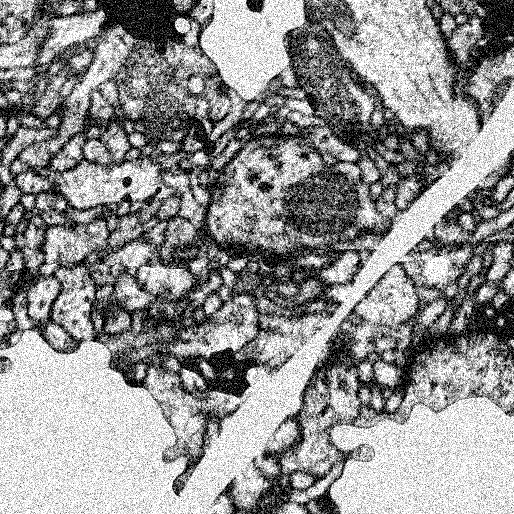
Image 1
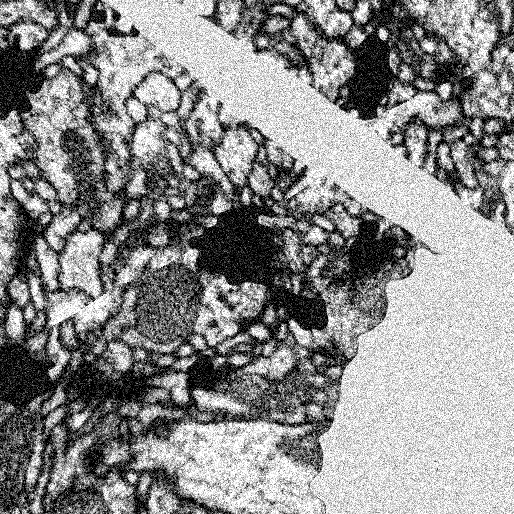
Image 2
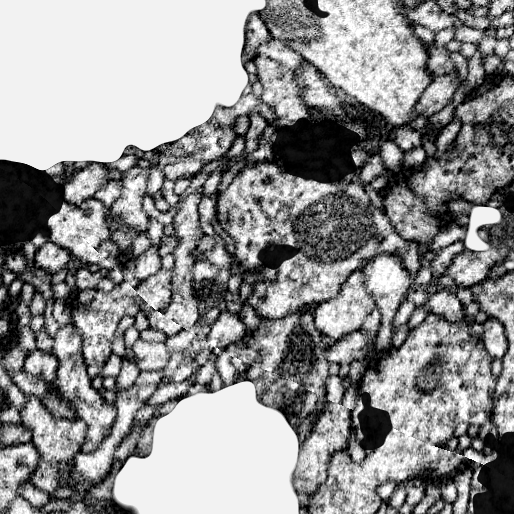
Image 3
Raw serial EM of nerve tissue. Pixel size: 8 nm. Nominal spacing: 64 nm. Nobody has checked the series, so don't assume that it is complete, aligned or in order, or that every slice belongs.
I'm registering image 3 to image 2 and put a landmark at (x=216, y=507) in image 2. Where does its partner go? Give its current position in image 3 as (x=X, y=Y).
(x=422, y=40)

